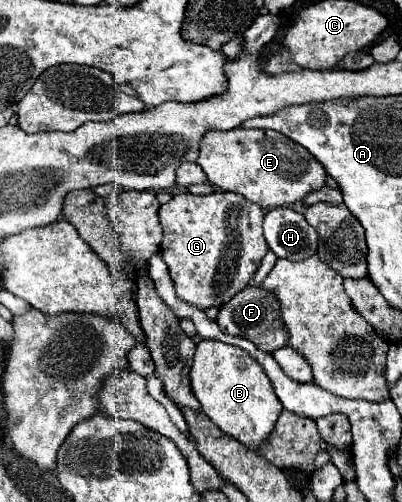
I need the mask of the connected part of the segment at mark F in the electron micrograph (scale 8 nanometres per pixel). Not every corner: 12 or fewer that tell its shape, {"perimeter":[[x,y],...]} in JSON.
{"perimeter":[[244,288],[220,308],[224,334],[274,352],[288,342],[278,302]]}

